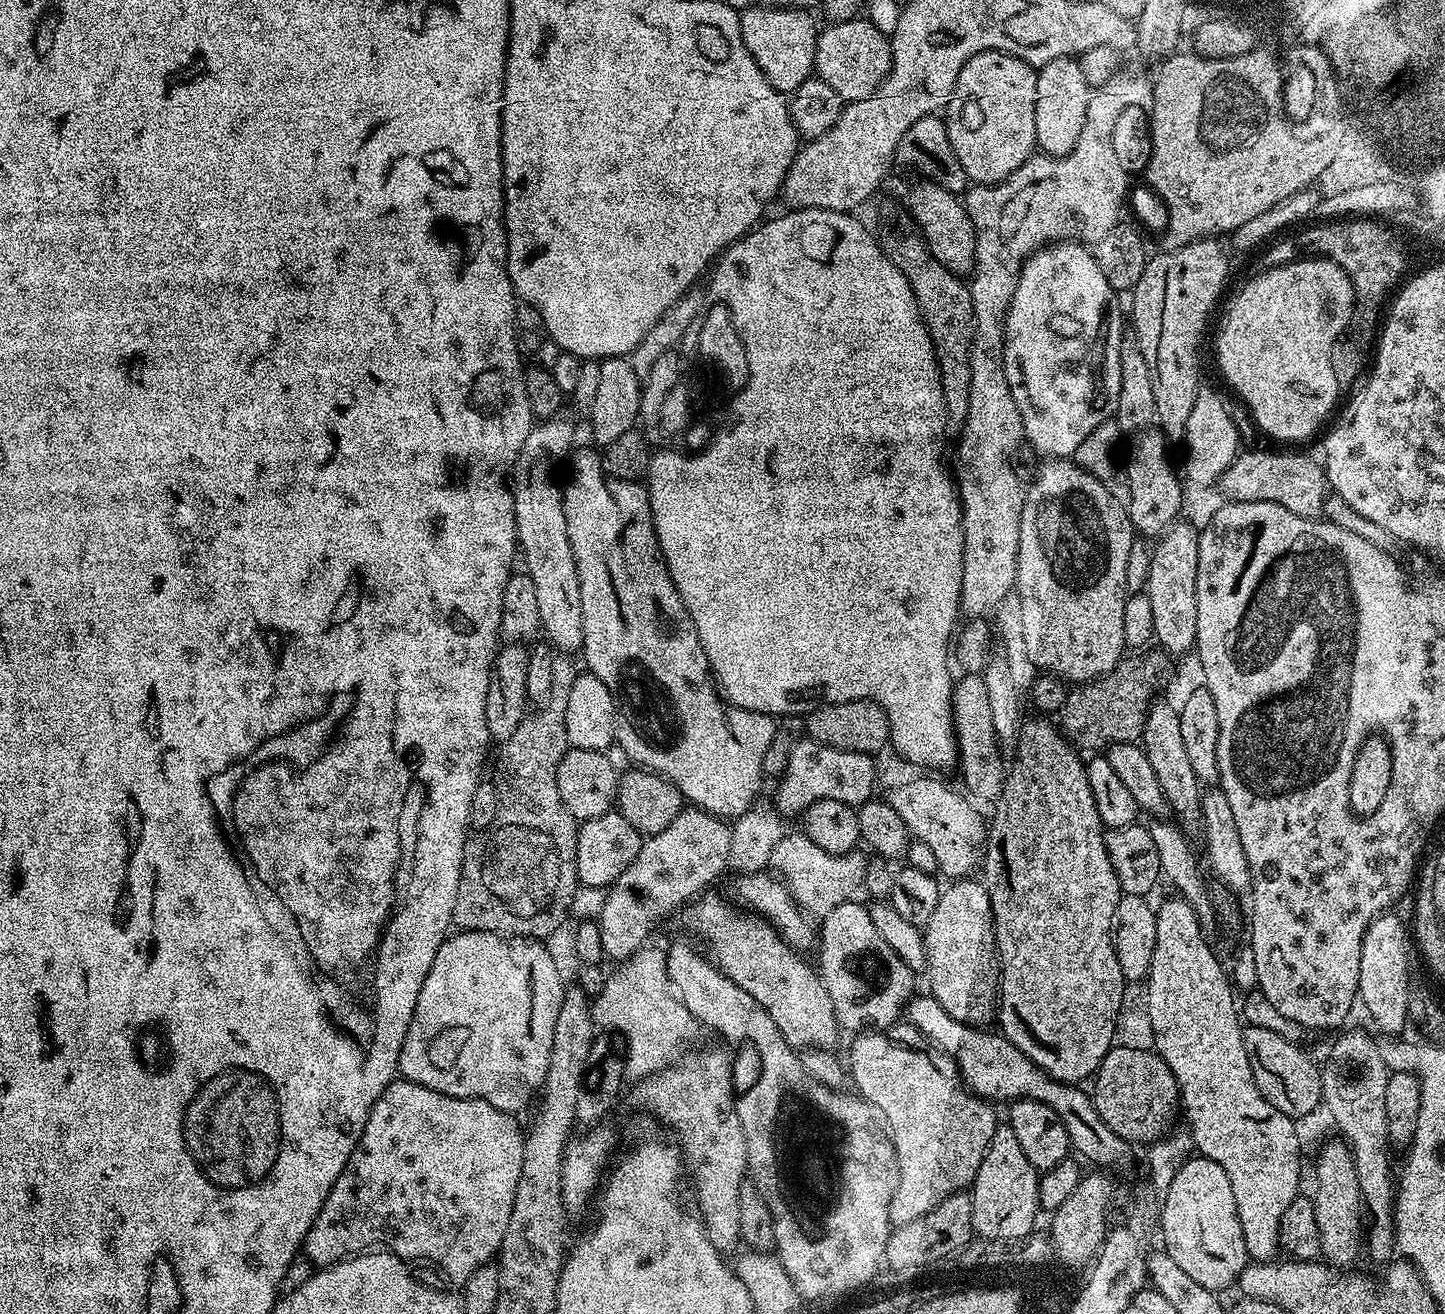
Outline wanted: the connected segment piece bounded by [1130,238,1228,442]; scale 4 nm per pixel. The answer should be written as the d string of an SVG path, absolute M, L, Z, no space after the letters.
M1205 238L1203 240L1195 240L1186 246L1182 246L1173 252L1157 251L1157 256L1154 255L1147 261L1145 269L1142 270L1142 276L1138 278L1138 282L1130 292L1132 297L1132 328L1136 340L1140 343L1142 354L1146 358L1146 366L1150 366L1150 374L1154 382L1154 402L1156 403L1156 420L1158 427L1165 437L1172 442L1180 442L1184 439L1184 431L1186 430L1186 418L1190 418L1190 410L1194 410L1194 398L1198 398L1202 381L1200 381L1200 339L1204 336L1204 331L1208 328L1208 315L1212 312L1212 307L1216 304L1216 299L1220 296L1220 291L1224 288L1224 283L1228 280L1228 252L1219 244L1219 239Z

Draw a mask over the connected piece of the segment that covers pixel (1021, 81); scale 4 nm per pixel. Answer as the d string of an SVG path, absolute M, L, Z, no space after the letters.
M983 52L962 66L962 74L958 74L958 82L954 82L952 97L946 109L946 123L950 146L954 146L954 154L958 154L958 162L962 162L962 170L966 170L973 185L999 184L1037 151L1034 130L1036 73L1037 69L1033 65L1008 52Z

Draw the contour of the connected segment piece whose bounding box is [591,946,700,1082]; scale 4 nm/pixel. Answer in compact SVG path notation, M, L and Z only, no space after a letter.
M646 946L640 949L630 959L623 961L617 967L618 970L610 972L602 994L595 997L591 1003L592 1020L597 1027L616 1031L623 1038L625 1042L624 1073L625 1077L632 1082L639 1082L667 1068L683 1053L682 1048L697 1036L698 1030L700 1031L699 1021L690 1014L690 1010L687 1010L673 983L670 982L667 953L663 949L658 950L652 947Z

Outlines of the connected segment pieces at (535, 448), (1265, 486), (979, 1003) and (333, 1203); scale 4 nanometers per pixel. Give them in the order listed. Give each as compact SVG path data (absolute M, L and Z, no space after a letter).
M557 414L533 425L514 465L512 489L517 543L521 555L526 556L525 569L537 587L543 635L553 649L564 654L576 654L584 646L581 584L566 531L563 489L554 476L554 469L571 453L570 446L574 440L574 422L564 415Z
M1244 450L1236 457L1236 461L1226 470L1226 474L1220 479L1218 485L1219 491L1225 492L1225 497L1228 500L1241 500L1242 502L1274 502L1278 506L1286 506L1286 510L1290 510L1290 514L1298 514L1302 518L1307 520L1315 520L1324 511L1324 504L1328 501L1330 495L1330 489L1328 486L1328 476L1324 472L1323 463L1319 459L1311 460L1308 456L1303 456L1300 452L1252 452L1256 450Z
M961 878L945 885L923 934L929 993L955 1021L972 1027L987 1027L998 1012L1000 958L993 904L983 881Z
M397 1078L382 1090L378 1102L370 1110L370 1118L362 1130L362 1138L356 1144L354 1154L350 1154L350 1162L342 1170L338 1182L330 1190L318 1218L310 1226L302 1245L302 1252L313 1265L327 1266L336 1264L353 1254L363 1253L365 1250L375 1249L383 1245L387 1251L397 1255L405 1262L412 1260L429 1260L437 1264L448 1275L448 1280L456 1286L462 1286L478 1270L478 1266L489 1263L499 1253L502 1238L506 1238L506 1226L510 1226L510 1214L514 1210L514 1194L518 1190L518 1174L522 1174L522 1154L524 1153L525 1129L515 1115L498 1110L498 1106L490 1106L485 1100L467 1100L454 1098L441 1092L430 1090L421 1084L415 1084L403 1078Z

